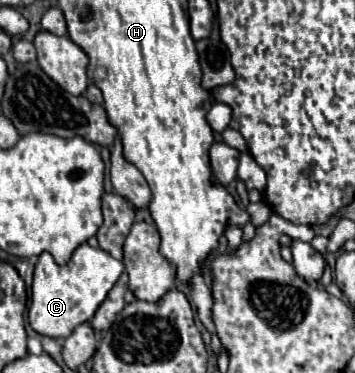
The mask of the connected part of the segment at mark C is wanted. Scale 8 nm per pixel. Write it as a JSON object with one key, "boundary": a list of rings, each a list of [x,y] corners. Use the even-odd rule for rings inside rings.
{"boundary":[[[82,243],[64,267],[58,267],[50,253],[42,253],[34,269],[32,303],[28,309],[30,327],[46,337],[54,339],[70,337],[80,323],[86,323],[94,317],[96,309],[102,305],[108,291],[116,285],[122,273],[124,273],[122,261],[104,253],[100,247],[90,247],[88,243]]]}

